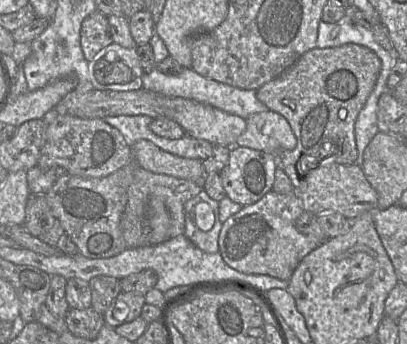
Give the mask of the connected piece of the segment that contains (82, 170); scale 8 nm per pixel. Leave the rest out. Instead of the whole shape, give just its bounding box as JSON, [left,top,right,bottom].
[37,108,132,178]

